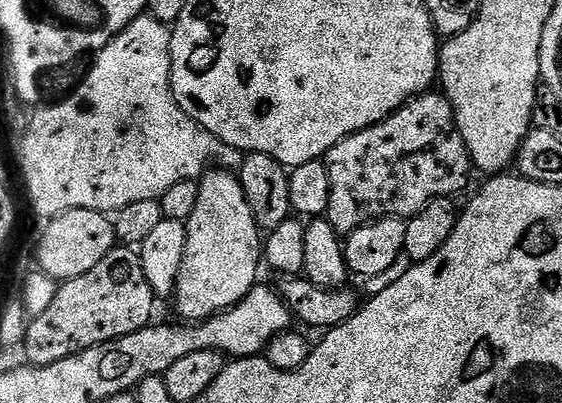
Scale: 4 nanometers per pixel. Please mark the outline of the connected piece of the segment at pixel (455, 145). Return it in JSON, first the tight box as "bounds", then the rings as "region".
{"bounds":[322,92,474,236],"region":[[[425,92],[412,101],[401,106],[399,110],[395,110],[388,118],[365,130],[359,130],[358,133],[352,134],[346,140],[342,140],[338,144],[334,144],[334,148],[330,148],[330,152],[324,155],[322,161],[328,165],[330,172],[330,204],[328,205],[328,213],[326,215],[329,224],[336,229],[337,234],[347,236],[355,232],[359,226],[365,226],[367,222],[375,222],[377,218],[403,218],[405,220],[414,217],[418,212],[422,212],[422,208],[426,208],[426,204],[430,204],[436,198],[452,198],[456,196],[459,190],[464,190],[468,186],[468,177],[474,174],[472,158],[468,154],[466,144],[462,140],[462,132],[458,132],[458,124],[454,116],[454,108],[443,93]]]}

